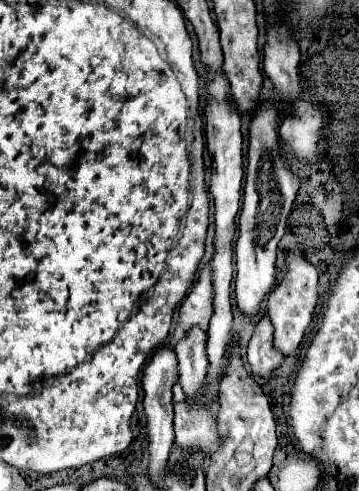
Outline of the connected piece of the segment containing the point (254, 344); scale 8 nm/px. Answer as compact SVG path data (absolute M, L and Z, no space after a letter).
M267 315L261 317L261 321L255 327L255 333L247 347L247 359L251 365L253 375L267 377L273 369L277 369L283 361L283 353L273 343L273 325Z

